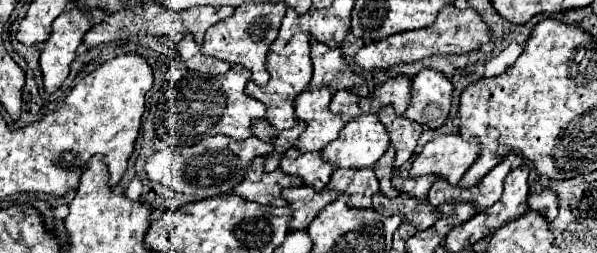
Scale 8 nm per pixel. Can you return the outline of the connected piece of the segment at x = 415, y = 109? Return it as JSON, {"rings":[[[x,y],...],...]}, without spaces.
{"rings":[[[424,68],[412,82],[412,102],[404,116],[426,124],[428,128],[442,126],[452,104],[452,82],[434,68]]]}

